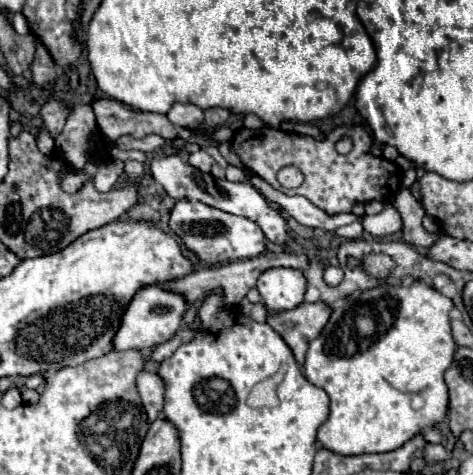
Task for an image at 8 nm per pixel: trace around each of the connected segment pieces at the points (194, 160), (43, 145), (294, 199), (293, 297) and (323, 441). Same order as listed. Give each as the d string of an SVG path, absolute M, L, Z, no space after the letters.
M198 150L194 154L190 154L190 164L202 172L210 172L212 170L212 164L214 160L204 152L204 150Z
M41 128L37 137L37 145L40 150L40 152L46 156L53 153L55 150L55 143L54 139L50 137L48 132L44 130L44 128Z
M252 174L250 182L254 188L258 188L270 202L276 202L280 208L284 208L292 218L296 218L300 224L310 226L310 228L324 228L328 232L332 232L338 226L344 224L352 224L362 220L362 216L354 216L352 212L338 212L338 214L326 214L324 210L316 208L310 200L306 200L304 196L286 196L280 190L272 188L266 180L262 180L260 176Z
M270 268L260 276L258 292L268 310L292 310L304 302L306 278L300 270Z
M424 282L394 288L380 284L368 292L352 294L334 306L328 324L320 336L310 342L304 362L306 380L326 390L330 398L328 420L318 428L318 442L322 448L342 456L390 452L420 434L426 426L444 420L448 410L448 388L442 376L456 350L450 332L450 310L450 298L438 294Z

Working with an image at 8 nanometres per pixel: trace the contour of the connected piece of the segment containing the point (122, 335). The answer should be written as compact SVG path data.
M158 286L140 288L132 296L130 304L126 306L126 310L120 318L120 326L112 338L114 350L142 350L142 348L154 348L158 344L166 342L180 328L184 310L186 310L186 302L182 296L166 292Z

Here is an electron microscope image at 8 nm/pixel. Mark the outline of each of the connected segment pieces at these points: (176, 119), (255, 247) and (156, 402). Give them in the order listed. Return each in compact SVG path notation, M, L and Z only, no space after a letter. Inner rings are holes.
M174 104L168 112L168 118L176 126L184 128L200 128L204 122L204 112L196 104Z
M178 200L172 208L168 226L174 234L180 236L182 244L200 258L200 262L212 264L212 266L234 262L234 260L256 258L266 250L264 234L256 222L242 218L242 216L228 214L218 208L212 208L198 200Z
M140 372L138 380L136 380L136 388L140 392L148 422L154 422L164 404L164 382L154 372Z

